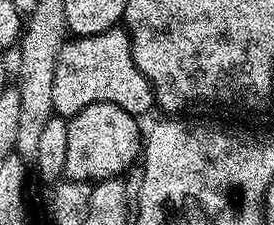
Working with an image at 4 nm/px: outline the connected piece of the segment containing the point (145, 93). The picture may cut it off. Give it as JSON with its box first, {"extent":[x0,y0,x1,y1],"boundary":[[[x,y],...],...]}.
{"extent":[53,28,155,119],"boundary":[[[112,28],[103,34],[85,34],[72,37],[63,43],[61,52],[57,56],[57,68],[53,76],[53,104],[54,113],[60,118],[72,119],[81,108],[89,108],[89,104],[108,102],[117,104],[117,108],[125,108],[125,112],[136,116],[143,116],[147,109],[155,106],[155,93],[146,76],[137,68],[131,51],[131,35],[123,28]]]}

